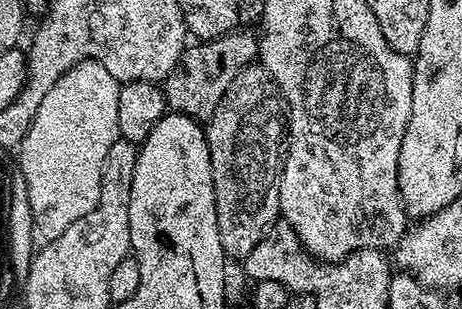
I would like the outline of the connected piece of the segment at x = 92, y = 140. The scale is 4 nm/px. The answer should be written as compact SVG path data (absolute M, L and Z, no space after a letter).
M80 61L73 69L62 74L58 79L58 83L54 83L54 87L50 87L50 91L46 91L46 96L42 99L42 103L38 103L38 115L34 115L34 123L30 123L30 131L26 131L26 139L18 146L18 154L20 153L18 166L22 174L26 175L30 208L33 212L33 221L36 224L35 232L44 241L58 239L58 235L62 235L62 231L66 231L66 227L70 227L70 223L78 223L78 219L82 219L82 215L90 215L90 211L94 211L94 207L98 203L100 180L102 179L102 163L106 159L106 151L110 151L110 147L120 137L120 132L118 131L118 91L120 87L121 82L116 81L114 75L110 75L110 71L106 71L106 67L102 67L102 63Z

